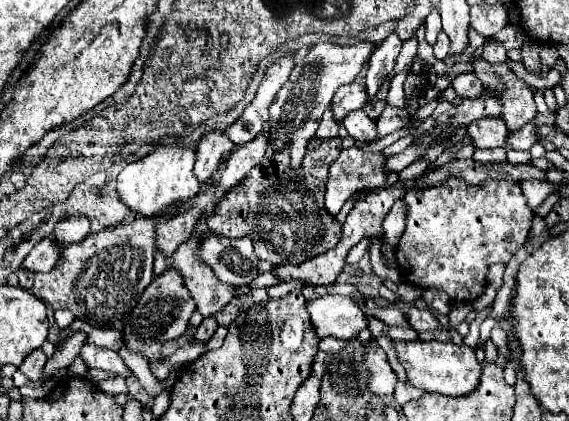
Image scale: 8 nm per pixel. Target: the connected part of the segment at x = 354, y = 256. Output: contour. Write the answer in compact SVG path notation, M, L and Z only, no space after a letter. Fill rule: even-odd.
M367 238L367 240L361 240L361 242L347 254L347 264L357 264L369 248L371 248L371 240L369 240L369 238Z

